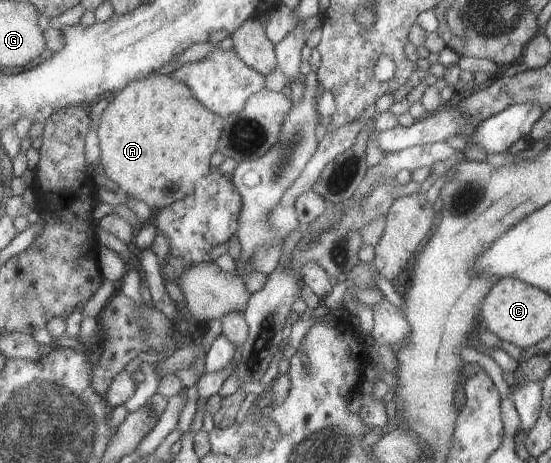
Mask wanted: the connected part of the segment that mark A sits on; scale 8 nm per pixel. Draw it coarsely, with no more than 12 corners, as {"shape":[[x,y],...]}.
{"shape":[[152,73],[102,104],[107,177],[153,211],[196,191],[224,128]]}

